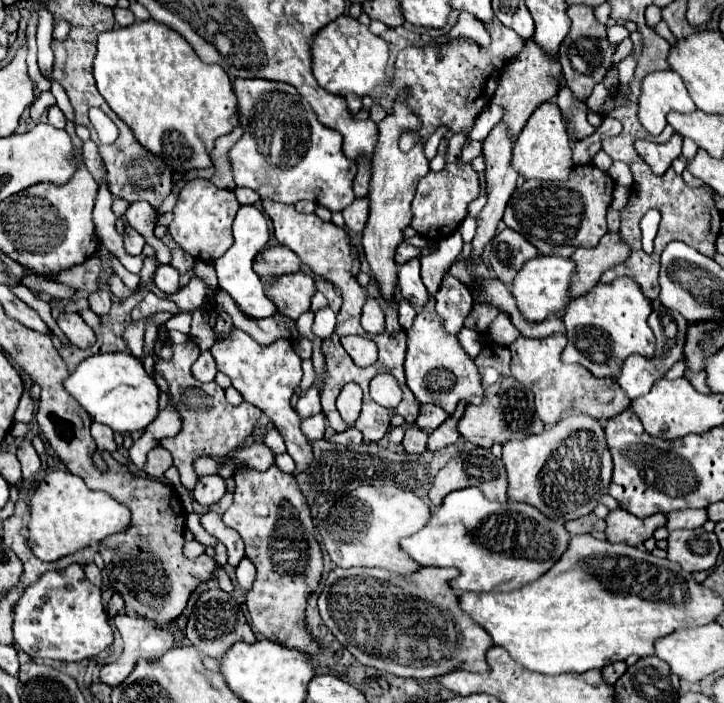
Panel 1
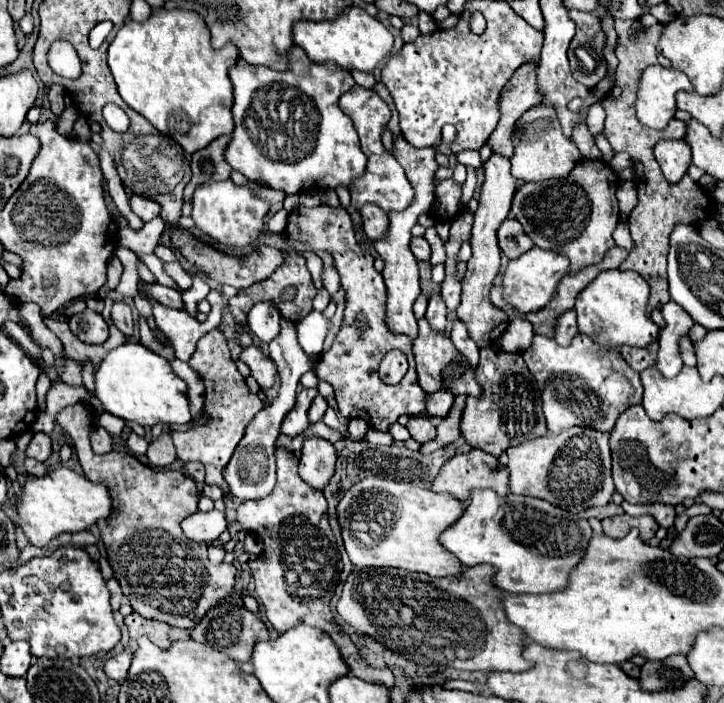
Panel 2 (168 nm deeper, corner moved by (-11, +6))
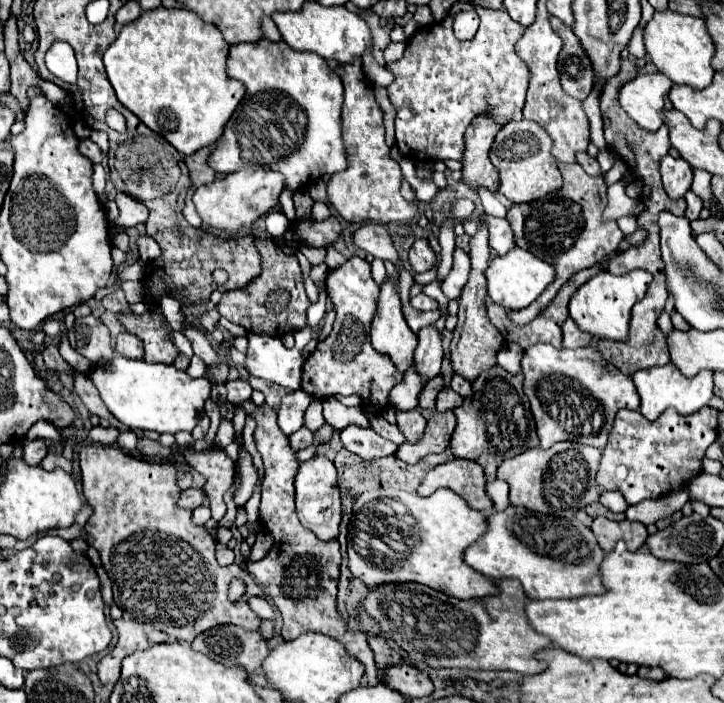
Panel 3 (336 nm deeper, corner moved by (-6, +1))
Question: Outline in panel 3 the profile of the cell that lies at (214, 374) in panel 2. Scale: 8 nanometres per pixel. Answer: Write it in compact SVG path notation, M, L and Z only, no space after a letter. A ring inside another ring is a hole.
M210 448L202 452L186 450L182 454L186 464L206 478L204 490L210 500L212 518L220 520L226 514L224 494L234 482L234 460L222 448Z

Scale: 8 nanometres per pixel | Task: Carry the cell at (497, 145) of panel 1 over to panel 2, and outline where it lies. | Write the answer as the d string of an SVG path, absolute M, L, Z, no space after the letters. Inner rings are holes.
M491 155L491 159L485 163L485 183L481 187L481 197L479 197L479 209L475 211L475 221L473 221L473 231L471 231L471 247L473 247L473 257L467 263L467 273L461 291L461 305L457 309L457 317L467 325L467 333L471 333L471 339L479 347L491 347L495 341L501 337L501 333L507 329L509 317L501 309L493 307L489 301L489 291L493 287L493 279L499 273L499 245L497 245L497 229L507 217L511 209L511 199L517 189L517 179L511 175L511 163L507 157L501 155Z

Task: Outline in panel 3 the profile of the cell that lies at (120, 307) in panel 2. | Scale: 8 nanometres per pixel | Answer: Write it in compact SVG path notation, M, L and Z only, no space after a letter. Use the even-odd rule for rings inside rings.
M130 332L118 334L118 338L116 338L116 352L120 352L126 358L142 358L142 354L144 354L142 342Z

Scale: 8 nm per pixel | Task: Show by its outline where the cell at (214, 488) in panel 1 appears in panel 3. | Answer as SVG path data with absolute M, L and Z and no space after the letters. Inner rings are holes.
M188 488L188 490L184 490L184 492L180 494L178 506L194 510L194 508L202 506L202 502L204 502L204 500L206 500L206 492L204 492L204 490L194 490L194 488Z

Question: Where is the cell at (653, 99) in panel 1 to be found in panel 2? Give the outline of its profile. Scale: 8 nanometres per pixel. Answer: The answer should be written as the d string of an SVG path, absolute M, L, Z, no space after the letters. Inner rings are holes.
M661 65L647 67L637 89L637 119L651 129L663 129L675 115L677 91L693 91L691 81L681 71Z

